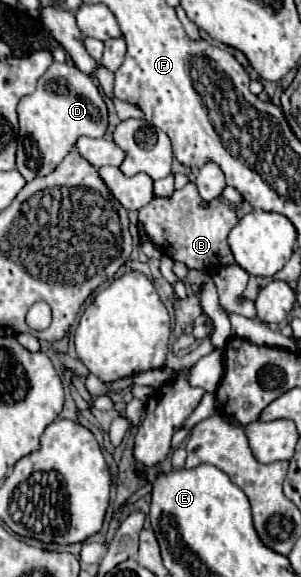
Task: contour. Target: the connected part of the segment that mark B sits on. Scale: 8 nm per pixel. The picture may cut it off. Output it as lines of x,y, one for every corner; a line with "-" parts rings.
191,181
171,197
155,197
149,205
139,209
139,223
143,225
145,241
155,243
163,255
185,263
187,269
205,271
209,275
215,275
221,267
235,263
227,245
227,235
237,225
237,221
239,217
235,209
231,209
221,199
201,199
197,185

